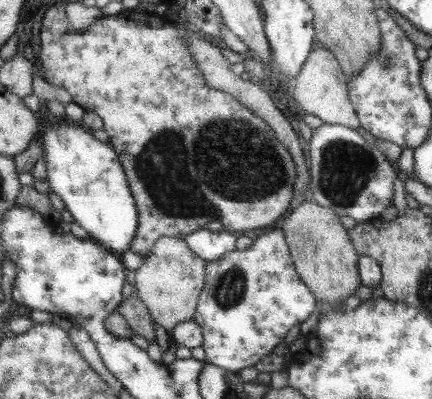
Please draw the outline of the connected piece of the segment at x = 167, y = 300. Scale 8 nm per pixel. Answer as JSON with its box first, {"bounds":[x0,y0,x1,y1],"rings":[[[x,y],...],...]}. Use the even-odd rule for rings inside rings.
{"bounds":[133,237,207,334],"rings":[[[165,237],[156,241],[151,254],[137,269],[133,289],[147,306],[154,324],[170,334],[179,323],[194,320],[206,272],[207,263],[189,249],[185,240]]]}

